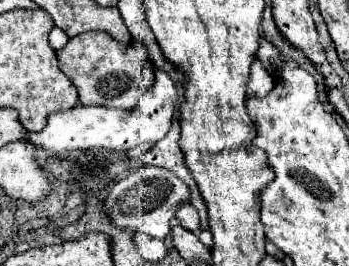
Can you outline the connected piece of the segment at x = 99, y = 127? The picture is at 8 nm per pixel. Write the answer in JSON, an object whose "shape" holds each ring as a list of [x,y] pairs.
{"shape":[[[155,70],[155,76],[157,76],[155,84],[143,94],[141,102],[133,110],[77,104],[71,110],[51,112],[47,118],[47,126],[39,134],[29,132],[27,140],[31,144],[51,150],[51,156],[55,158],[67,158],[71,152],[83,152],[93,146],[105,150],[131,150],[143,142],[157,142],[171,128],[175,102],[177,102],[177,88],[167,72]]]}

